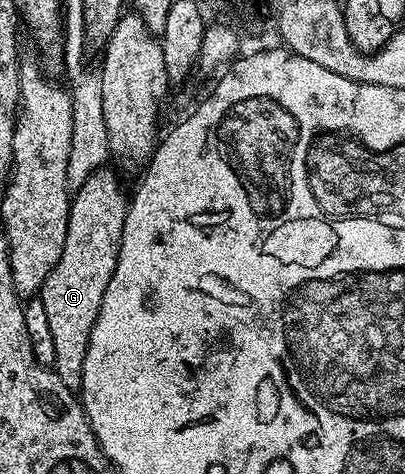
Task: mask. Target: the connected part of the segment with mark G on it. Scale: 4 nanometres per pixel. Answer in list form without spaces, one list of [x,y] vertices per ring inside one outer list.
[[[111,167],[94,171],[86,183],[80,185],[71,196],[68,206],[66,243],[62,243],[62,255],[54,263],[54,271],[46,275],[38,300],[46,307],[46,319],[54,338],[54,371],[62,383],[73,391],[82,383],[82,363],[86,363],[86,347],[90,343],[90,331],[98,319],[102,307],[102,295],[110,284],[110,275],[118,263],[118,251],[122,243],[122,227],[130,197],[124,194],[124,185]]]

